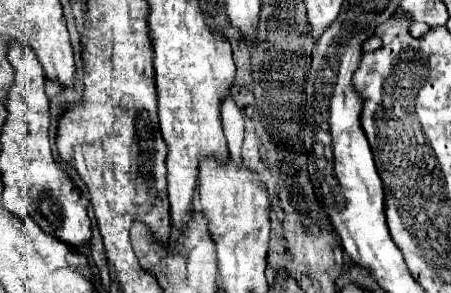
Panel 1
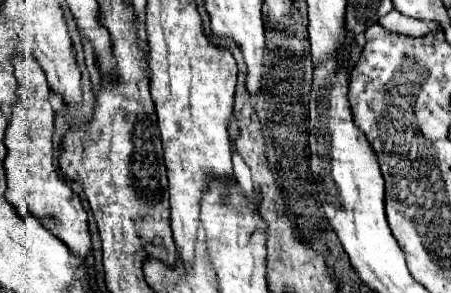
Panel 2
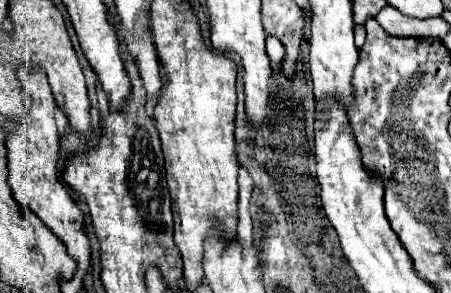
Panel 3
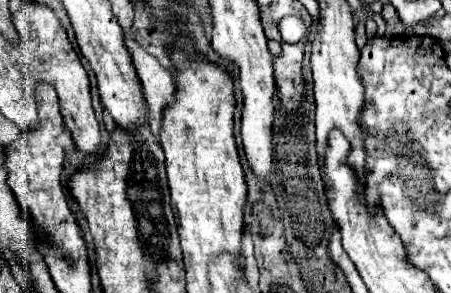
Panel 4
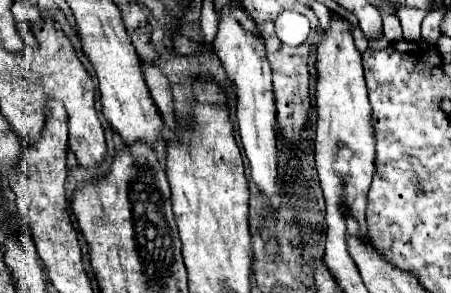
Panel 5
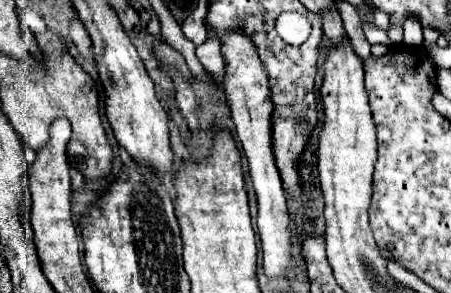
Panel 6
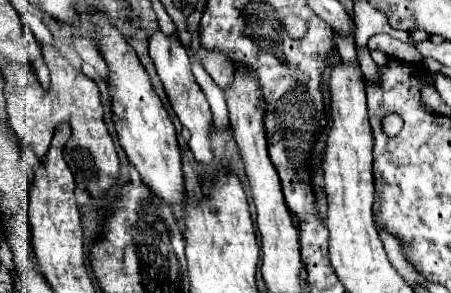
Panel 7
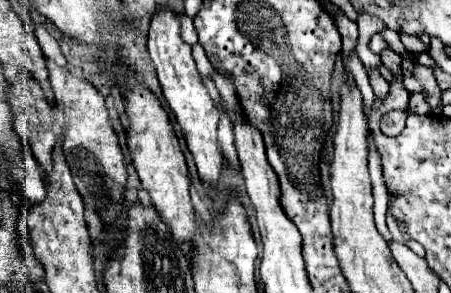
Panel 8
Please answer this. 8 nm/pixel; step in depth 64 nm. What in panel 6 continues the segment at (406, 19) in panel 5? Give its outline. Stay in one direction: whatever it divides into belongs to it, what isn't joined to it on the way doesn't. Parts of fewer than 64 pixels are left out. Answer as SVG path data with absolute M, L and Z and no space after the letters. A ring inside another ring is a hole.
M406 20L403 26L403 42L406 46L420 46L424 42L422 26L418 24L418 20Z

